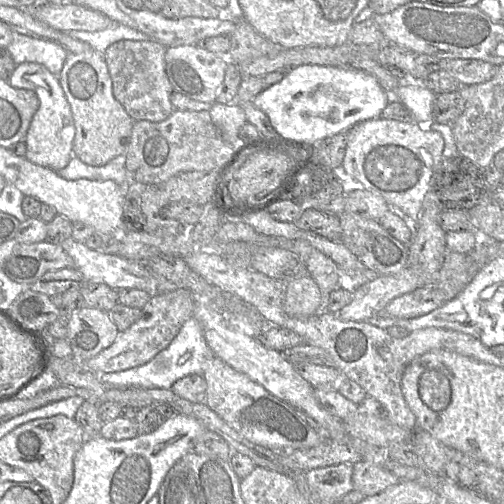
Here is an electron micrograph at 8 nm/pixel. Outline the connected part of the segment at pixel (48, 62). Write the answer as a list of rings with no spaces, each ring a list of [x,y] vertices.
[[[13,33],[13,39],[7,47],[16,65],[38,63],[58,77],[68,57],[68,52],[59,44],[19,33]]]

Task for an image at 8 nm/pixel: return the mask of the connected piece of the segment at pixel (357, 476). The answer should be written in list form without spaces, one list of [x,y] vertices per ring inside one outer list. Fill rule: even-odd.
[[[367,460],[353,464],[352,482],[354,489],[365,497],[376,495],[400,480],[386,468]]]

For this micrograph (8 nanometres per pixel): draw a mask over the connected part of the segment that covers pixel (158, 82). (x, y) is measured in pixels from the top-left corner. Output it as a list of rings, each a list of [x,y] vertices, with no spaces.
[[[121,40],[104,52],[116,100],[134,121],[161,122],[174,111],[170,96],[174,91],[165,69],[166,47],[155,40]]]

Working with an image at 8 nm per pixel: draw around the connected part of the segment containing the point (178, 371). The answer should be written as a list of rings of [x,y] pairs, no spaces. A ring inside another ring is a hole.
[[[193,317],[182,325],[172,342],[144,365],[131,369],[100,374],[100,381],[115,387],[171,389],[173,384],[188,375],[202,375],[215,355],[209,348],[201,324]]]

